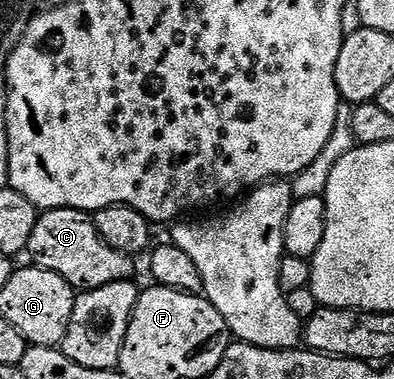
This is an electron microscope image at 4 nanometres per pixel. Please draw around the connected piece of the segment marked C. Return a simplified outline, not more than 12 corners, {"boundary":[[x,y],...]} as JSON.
{"boundary":[[82,209],[37,216],[26,253],[77,291],[129,280]]}

